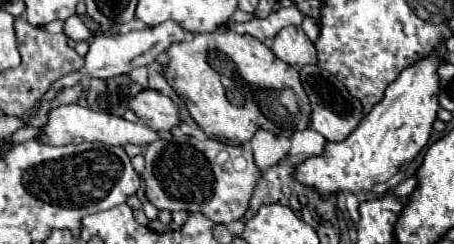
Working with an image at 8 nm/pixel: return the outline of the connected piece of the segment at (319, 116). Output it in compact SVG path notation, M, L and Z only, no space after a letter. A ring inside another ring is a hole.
M305 65L301 71L301 83L305 87L305 93L311 101L311 129L315 129L317 133L321 133L327 141L343 141L357 125L359 121L365 117L361 101L353 99L347 91L347 87L329 71L321 69L319 65ZM319 75L321 75L321 87L319 87Z

